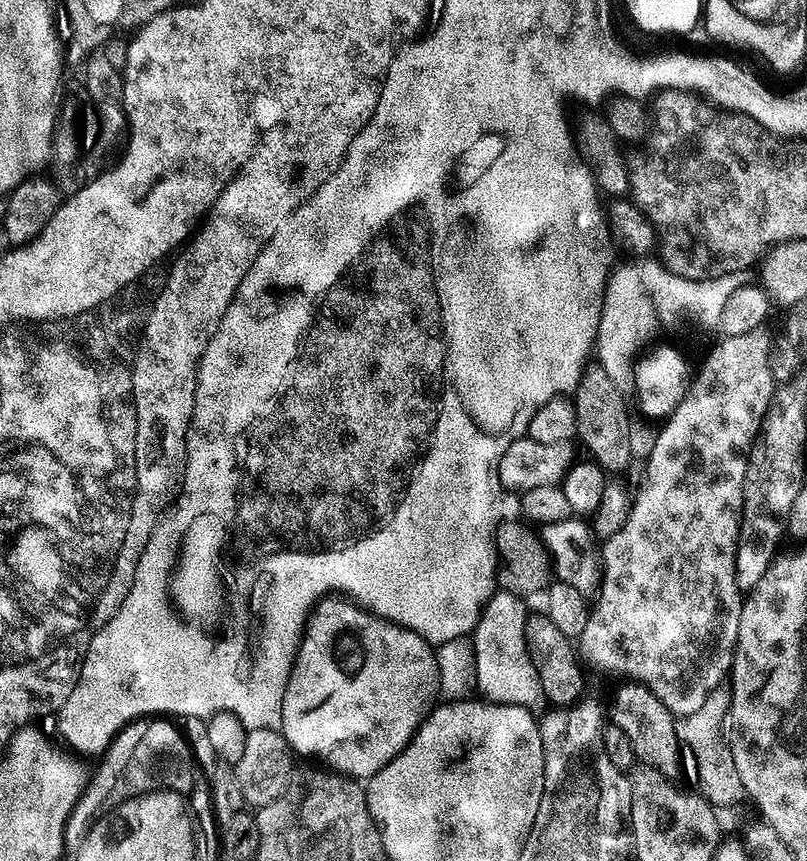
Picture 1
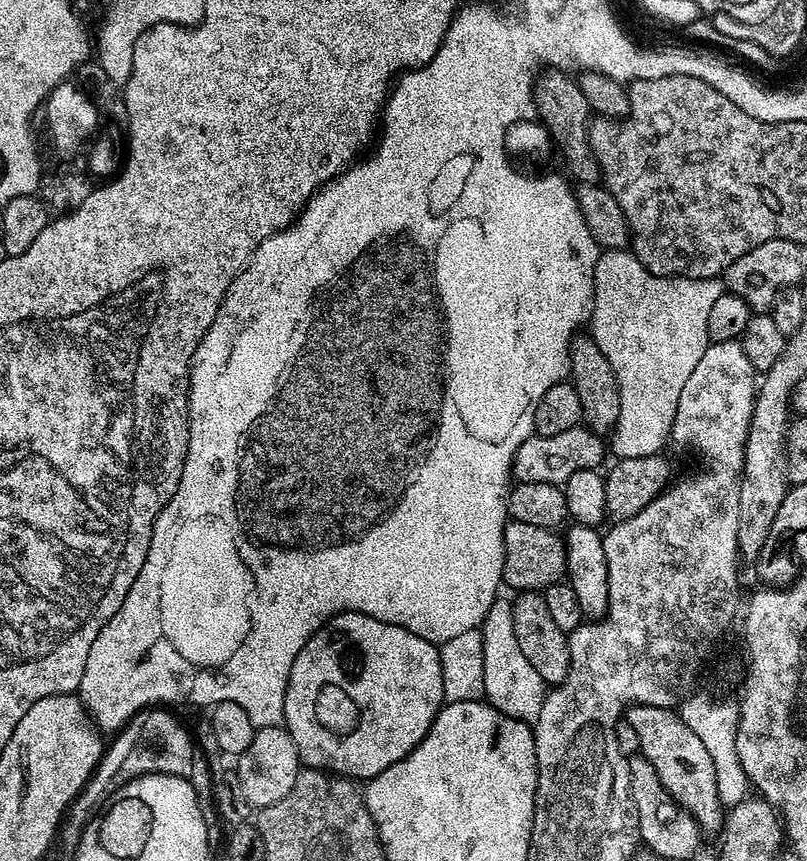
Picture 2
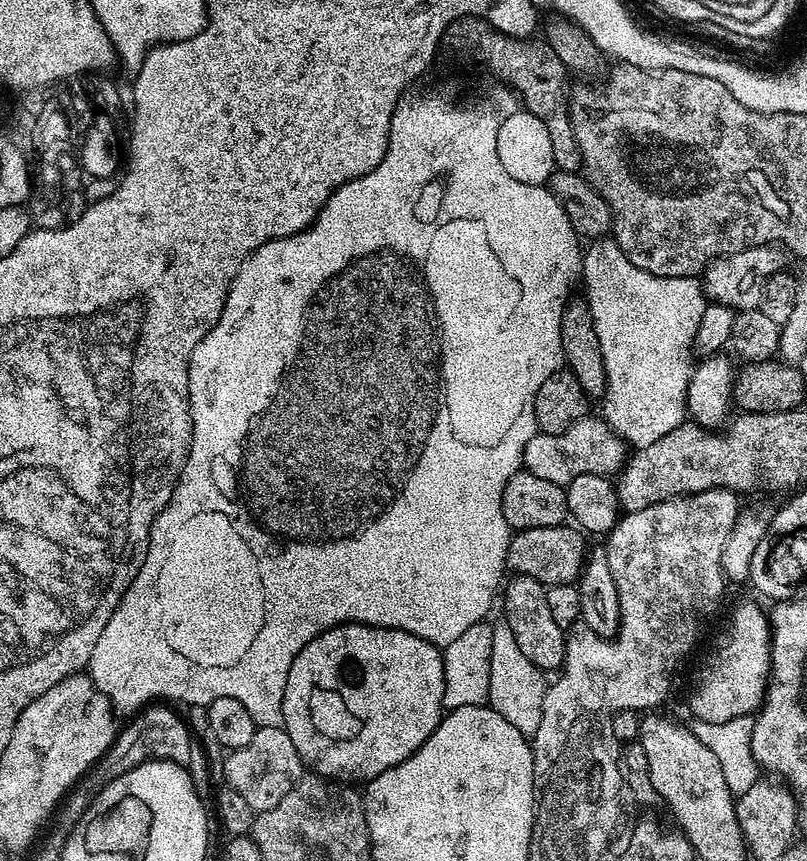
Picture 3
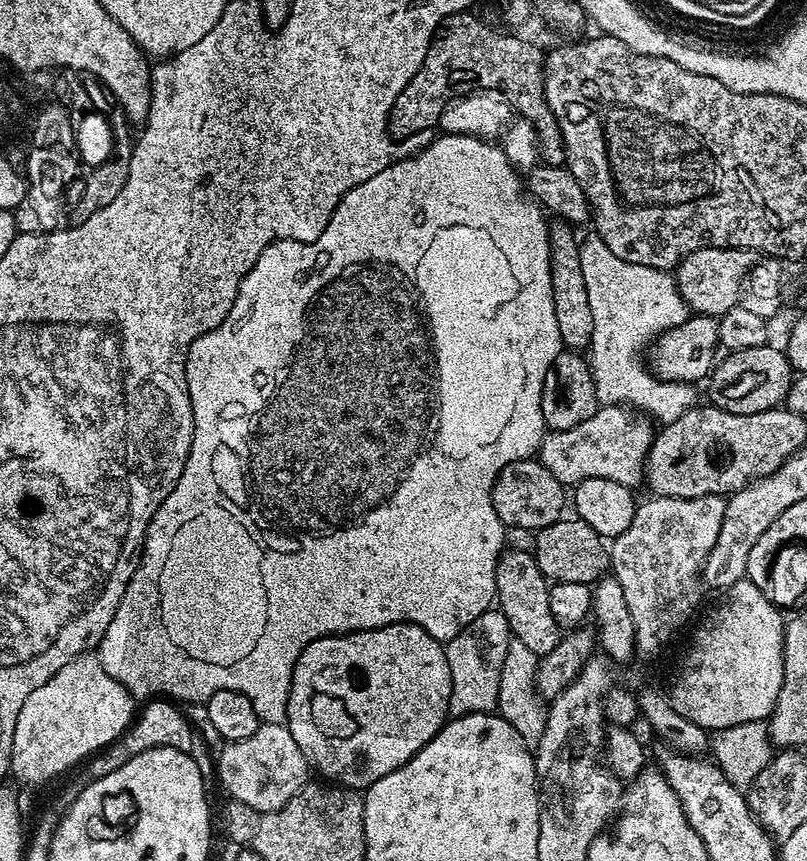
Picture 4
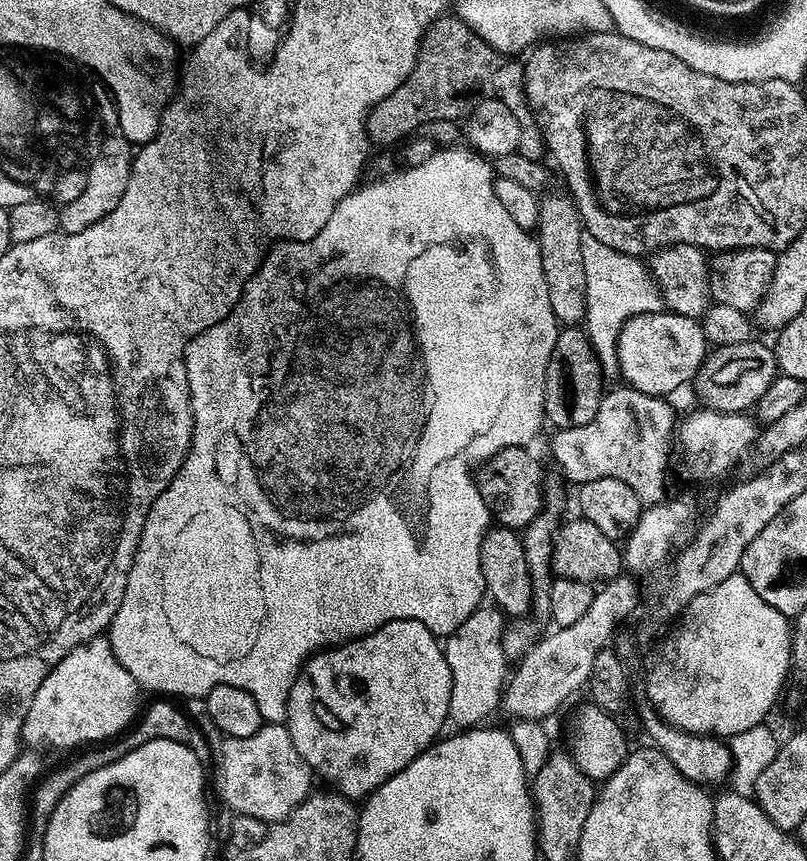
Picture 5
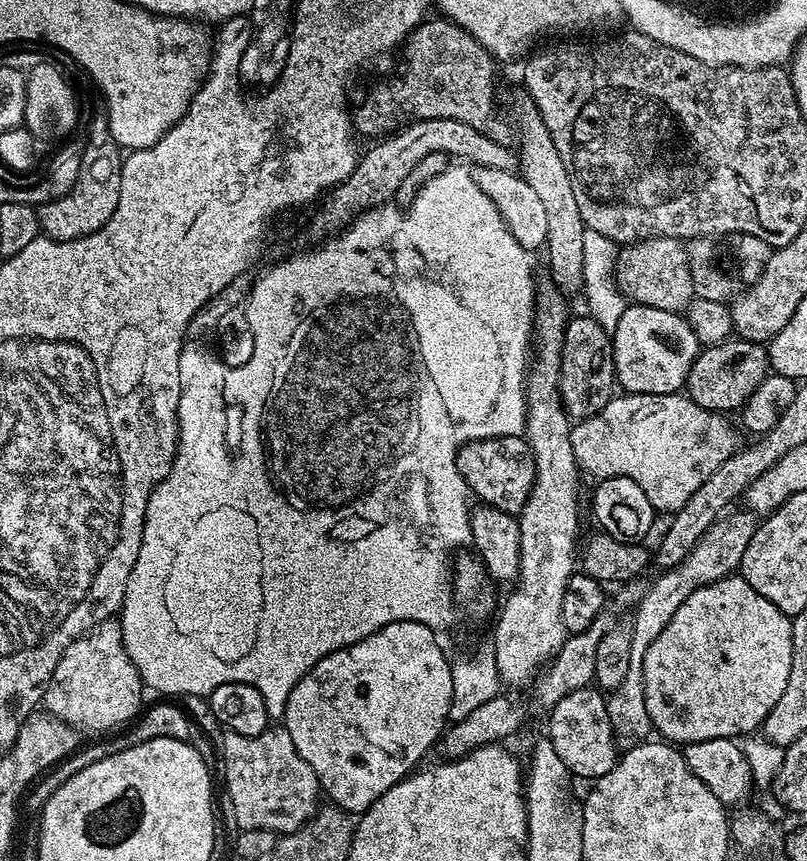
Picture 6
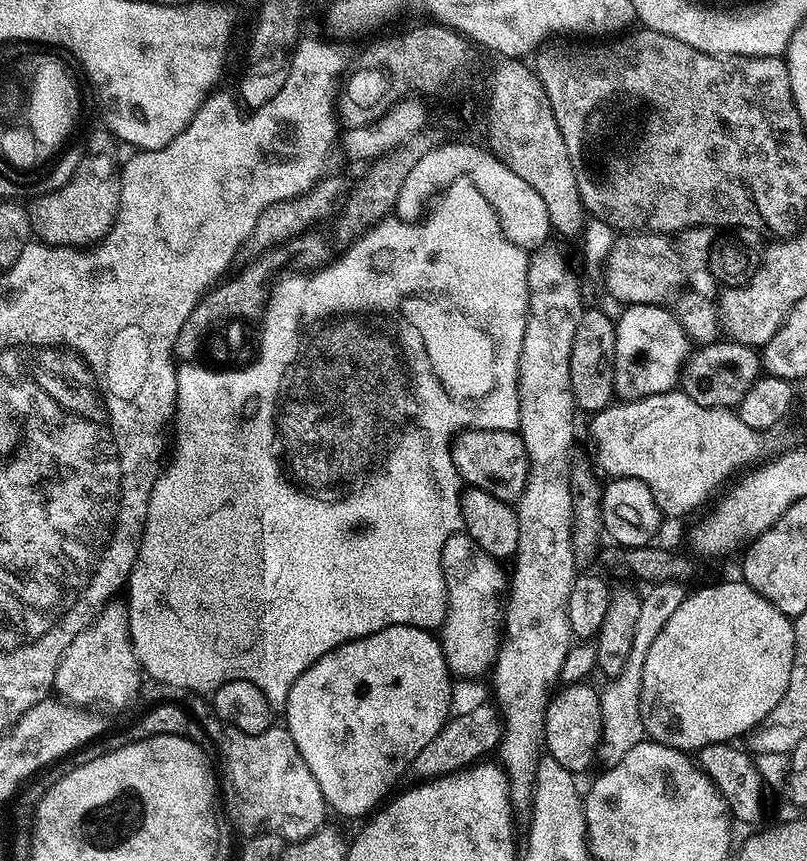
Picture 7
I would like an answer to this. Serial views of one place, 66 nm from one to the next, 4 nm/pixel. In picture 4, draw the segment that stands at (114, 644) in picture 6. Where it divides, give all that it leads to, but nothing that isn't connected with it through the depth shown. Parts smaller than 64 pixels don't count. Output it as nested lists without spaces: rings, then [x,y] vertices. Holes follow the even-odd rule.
[[[99,655],[74,657],[66,662],[66,666],[62,666],[62,670],[58,670],[58,674],[38,686],[38,690],[34,690],[30,698],[26,698],[26,703],[18,714],[18,722],[14,722],[11,779],[16,779],[20,784],[48,784],[55,776],[63,777],[71,773],[77,766],[95,756],[100,749],[115,742],[132,723],[137,708],[138,704],[132,693],[126,691],[117,680],[110,678],[110,674],[106,674]]]

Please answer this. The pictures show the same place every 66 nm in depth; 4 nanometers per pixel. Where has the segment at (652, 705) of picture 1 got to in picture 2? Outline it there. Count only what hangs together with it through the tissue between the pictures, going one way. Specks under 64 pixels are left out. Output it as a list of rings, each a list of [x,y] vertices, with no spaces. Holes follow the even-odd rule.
[[[638,704],[625,711],[624,719],[637,731],[639,753],[654,766],[672,800],[695,818],[703,833],[719,833],[726,822],[726,810],[717,794],[714,764],[705,746],[684,724],[679,713],[671,708]]]

